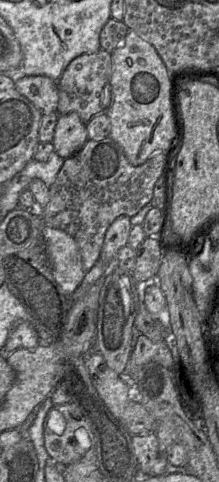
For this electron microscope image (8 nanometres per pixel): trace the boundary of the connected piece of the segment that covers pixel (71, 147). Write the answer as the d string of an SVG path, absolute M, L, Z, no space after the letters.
M77 113L58 116L52 144L54 151L63 159L78 153L88 141L86 124Z

